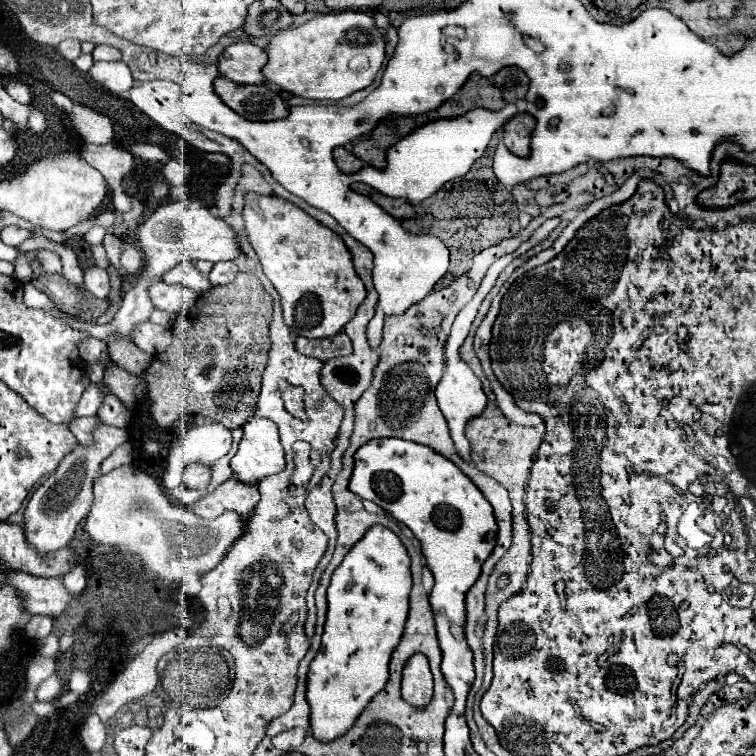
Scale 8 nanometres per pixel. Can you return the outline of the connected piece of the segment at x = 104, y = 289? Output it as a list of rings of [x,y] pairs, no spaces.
[[[92,266],[84,272],[84,284],[86,284],[86,290],[90,294],[94,294],[96,298],[108,298],[108,294],[110,294],[108,272],[98,266]]]

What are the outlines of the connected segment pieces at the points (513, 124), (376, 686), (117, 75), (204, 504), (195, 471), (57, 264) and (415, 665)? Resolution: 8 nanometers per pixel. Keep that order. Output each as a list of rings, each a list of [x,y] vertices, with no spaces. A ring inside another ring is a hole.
[[[518,114],[504,126],[504,144],[506,148],[520,158],[530,156],[530,134],[536,122],[528,114]]]
[[[374,526],[366,536],[346,554],[340,568],[334,570],[332,582],[328,586],[328,614],[322,634],[322,646],[310,664],[308,672],[308,704],[310,704],[310,726],[314,738],[320,742],[334,740],[348,732],[348,728],[362,714],[366,704],[386,686],[388,662],[402,638],[406,616],[408,616],[408,596],[412,590],[410,576],[410,556],[400,542],[400,538],[386,526]]]
[[[96,62],[90,76],[114,94],[124,94],[136,84],[130,68],[124,62]]]
[[[236,476],[222,482],[214,492],[200,498],[192,512],[200,518],[216,518],[226,510],[242,514],[242,518],[250,518],[254,514],[254,508],[260,500],[260,492],[256,484],[240,482]]]
[[[190,464],[184,468],[184,484],[188,488],[204,490],[210,484],[210,468],[206,464]]]
[[[42,250],[38,256],[40,256],[38,260],[40,260],[44,272],[48,272],[48,274],[62,274],[62,262],[60,262],[60,256],[56,252]]]
[[[414,654],[402,678],[402,698],[416,706],[426,706],[432,696],[432,672],[428,668],[428,660],[422,654]]]

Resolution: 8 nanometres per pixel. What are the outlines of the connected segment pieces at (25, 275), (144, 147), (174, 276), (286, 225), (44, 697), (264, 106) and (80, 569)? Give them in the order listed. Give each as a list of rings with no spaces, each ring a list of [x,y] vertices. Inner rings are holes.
[[[21,252],[20,256],[14,262],[15,273],[17,280],[21,283],[27,283],[32,278],[32,269],[30,266],[30,261],[24,254]]]
[[[134,144],[134,146],[130,148],[130,152],[132,152],[134,156],[140,156],[142,160],[162,162],[162,164],[168,162],[168,154],[166,154],[162,148],[154,146],[154,144]]]
[[[182,262],[182,264],[174,266],[172,270],[168,270],[162,276],[162,280],[166,284],[182,284],[182,286],[194,288],[194,292],[198,292],[198,294],[204,294],[212,288],[212,282],[208,280],[208,276],[200,274],[192,262]]]
[[[246,194],[244,222],[264,274],[280,294],[286,326],[296,336],[314,340],[340,334],[366,298],[366,288],[354,270],[344,240],[302,208],[278,196]]]
[[[54,674],[54,676],[46,678],[46,680],[36,688],[36,698],[38,698],[40,702],[52,702],[52,700],[56,700],[56,698],[60,696],[60,692],[62,692],[62,680]]]
[[[224,76],[214,80],[214,90],[236,114],[248,120],[280,120],[288,116],[288,106],[280,94],[272,92],[266,84],[262,86],[244,86],[236,84]]]
[[[78,564],[72,572],[68,572],[64,578],[64,584],[66,588],[72,592],[72,594],[80,594],[86,586],[86,568],[82,564]]]

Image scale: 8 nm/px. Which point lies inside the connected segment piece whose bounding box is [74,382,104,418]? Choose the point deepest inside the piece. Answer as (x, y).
(91, 400)

